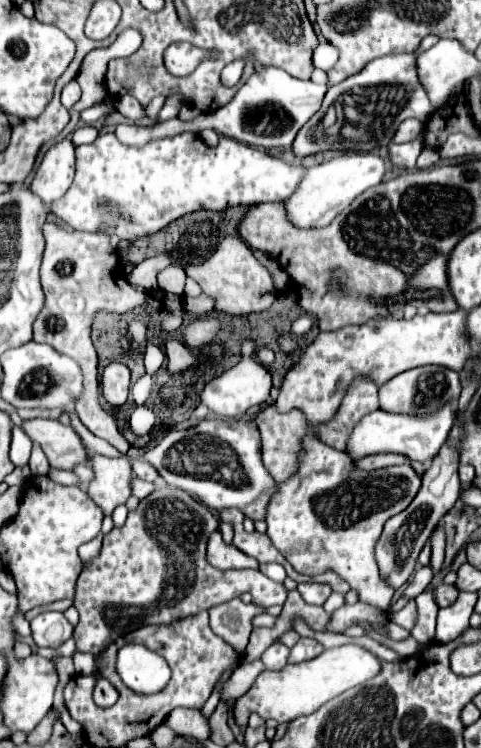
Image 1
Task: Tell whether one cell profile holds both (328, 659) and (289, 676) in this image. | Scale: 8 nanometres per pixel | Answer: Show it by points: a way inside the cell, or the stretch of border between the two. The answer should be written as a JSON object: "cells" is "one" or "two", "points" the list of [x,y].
{"cells":"one","points":[[309,679]]}

